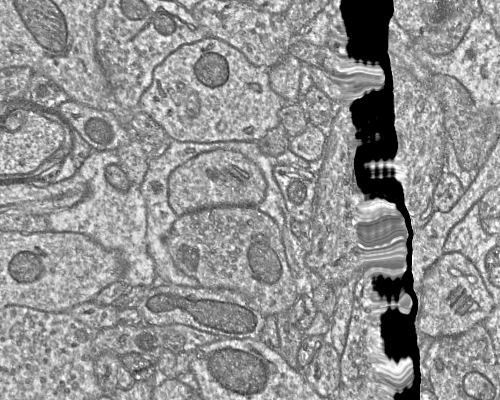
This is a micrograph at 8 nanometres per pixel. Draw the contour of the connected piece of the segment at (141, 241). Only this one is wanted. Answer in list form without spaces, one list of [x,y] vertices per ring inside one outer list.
[[[116,150],[93,151],[77,171],[88,184],[88,194],[71,208],[49,214],[47,216],[48,230],[80,233],[105,249],[118,252],[125,266],[121,280],[129,288],[136,286],[151,288],[159,278],[155,271],[154,260],[148,252],[147,208],[139,189],[140,186],[131,184],[128,190],[121,191],[113,187],[106,179],[106,167],[111,164],[119,165],[119,163]]]

